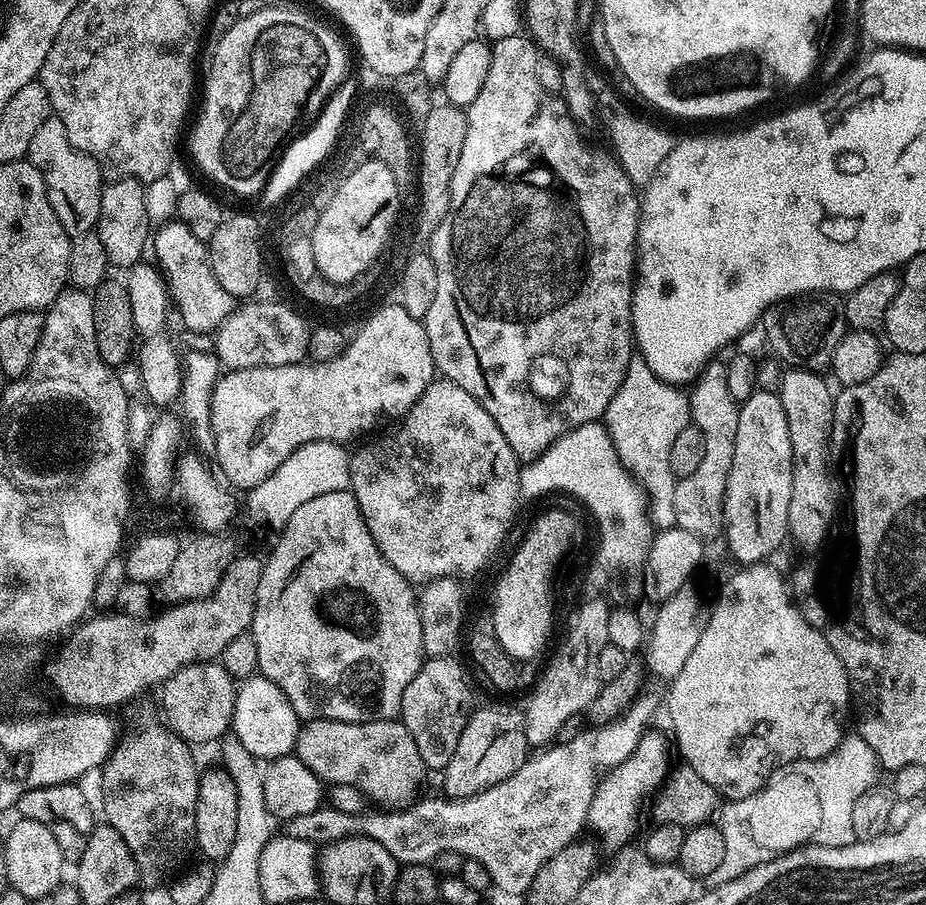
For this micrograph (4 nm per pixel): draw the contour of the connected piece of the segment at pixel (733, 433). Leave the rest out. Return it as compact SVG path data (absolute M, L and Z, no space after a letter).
M716 363L706 365L690 388L691 423L702 430L702 439L706 441L704 457L694 474L677 480L674 490L674 509L679 528L699 536L704 542L708 542L711 536L724 532L724 495L730 466L734 462L734 438L738 438L740 413L740 404L730 398L726 363Z

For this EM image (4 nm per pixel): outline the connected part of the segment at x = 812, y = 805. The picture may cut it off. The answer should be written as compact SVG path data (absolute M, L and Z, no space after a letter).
M859 734L845 735L840 744L837 745L832 752L826 754L817 760L795 760L793 764L782 766L770 779L762 785L754 794L750 794L750 798L742 798L741 800L727 801L719 809L718 827L722 834L722 842L726 842L726 854L722 858L722 863L714 869L709 876L703 877L702 884L705 889L717 888L722 886L722 882L730 882L730 878L738 878L738 874L746 874L746 870L754 870L754 866L762 866L762 862L770 862L775 856L780 856L784 852L789 852L795 848L800 848L803 844L817 844L818 846L846 846L852 844L856 840L854 834L854 802L858 802L858 798L862 798L862 794L873 791L877 787L876 775L881 775L882 769L876 760L874 750L870 750L870 746L866 746L866 742Z

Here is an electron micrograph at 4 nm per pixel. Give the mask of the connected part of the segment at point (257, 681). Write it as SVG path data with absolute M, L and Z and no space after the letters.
M249 676L237 687L231 731L238 738L238 742L242 742L246 750L250 750L252 756L271 762L279 756L293 755L301 723L286 694L282 694L282 690L278 690L278 686L274 686L274 682L270 682L265 676Z

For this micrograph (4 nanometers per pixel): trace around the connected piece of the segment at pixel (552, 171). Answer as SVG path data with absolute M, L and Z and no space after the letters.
M519 34L502 38L492 44L490 70L486 73L486 82L482 82L482 90L478 90L478 98L469 104L466 111L466 142L462 142L462 155L458 157L458 166L452 175L452 193L448 199L448 207L444 217L432 233L432 240L426 245L426 251L434 262L434 270L438 278L438 286L434 294L434 303L426 310L423 326L426 338L430 342L430 354L435 371L443 379L454 382L466 390L466 394L476 393L476 360L468 346L468 340L458 324L456 304L462 320L468 326L472 342L482 356L482 366L490 382L492 406L484 408L494 422L498 422L498 430L502 430L502 438L510 442L510 450L514 450L516 459L521 462L536 460L558 438L562 438L570 430L583 424L597 423L603 417L610 400L618 393L618 388L626 378L627 367L634 357L634 337L632 335L632 290L634 287L634 269L636 266L636 231L640 225L640 202L637 185L630 182L628 175L622 170L611 151L603 152L600 148L591 148L584 141L580 128L576 125L577 117L573 115L567 104L557 93L547 92L538 82L536 57L538 45L531 36Z

